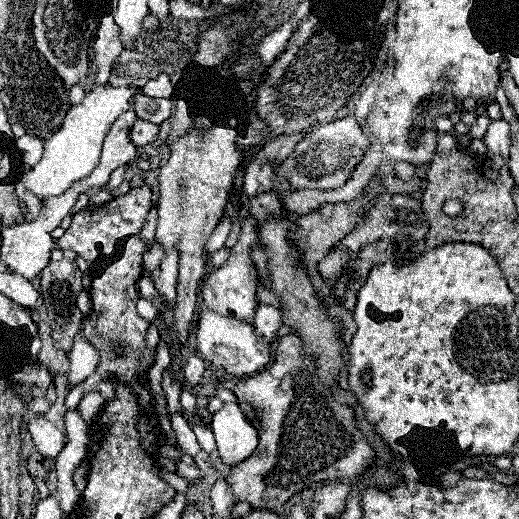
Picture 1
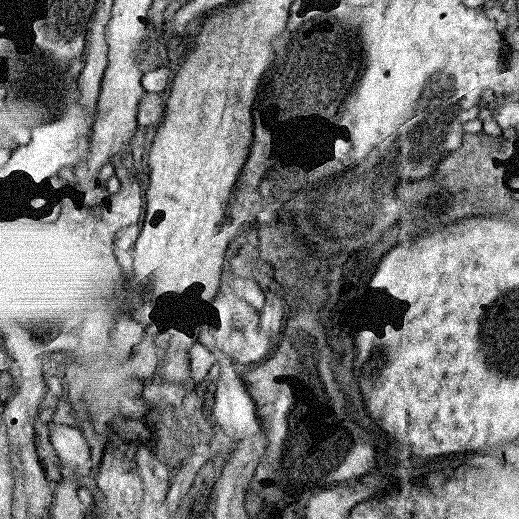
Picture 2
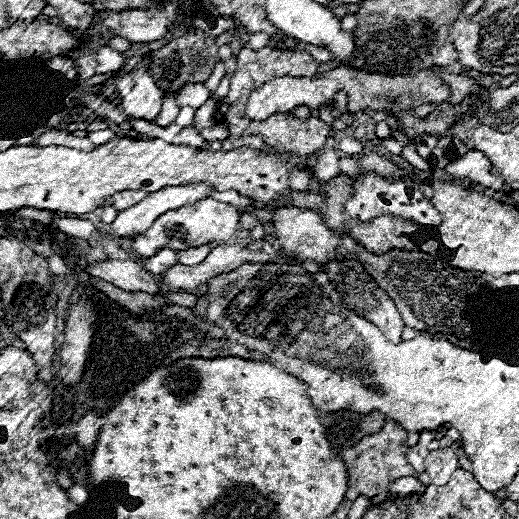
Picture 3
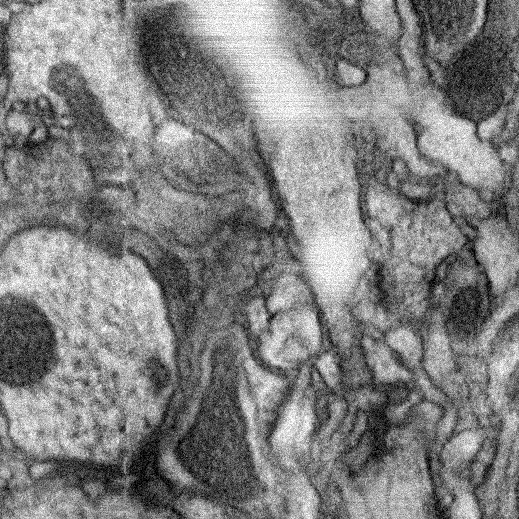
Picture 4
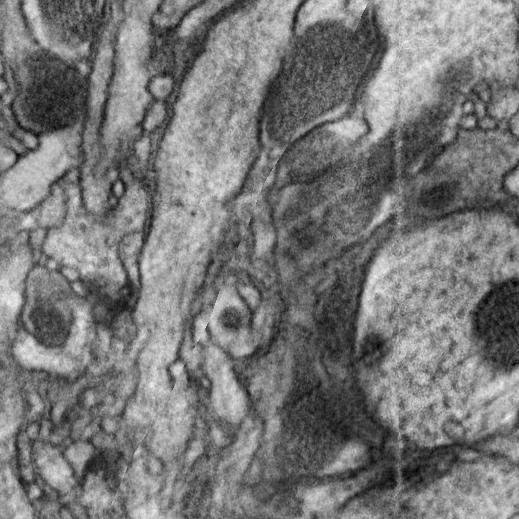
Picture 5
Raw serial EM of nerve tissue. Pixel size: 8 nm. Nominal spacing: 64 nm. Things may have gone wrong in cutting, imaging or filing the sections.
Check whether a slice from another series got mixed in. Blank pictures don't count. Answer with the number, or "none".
none

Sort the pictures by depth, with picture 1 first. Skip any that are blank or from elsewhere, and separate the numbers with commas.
1, 4, 2, 5, 3

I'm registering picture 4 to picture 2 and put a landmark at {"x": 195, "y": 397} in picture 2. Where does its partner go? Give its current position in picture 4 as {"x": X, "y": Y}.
{"x": 335, "y": 403}

